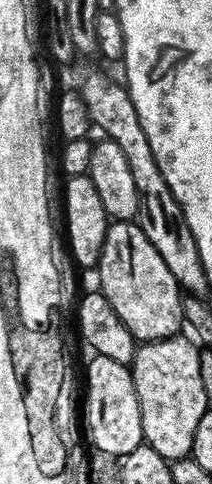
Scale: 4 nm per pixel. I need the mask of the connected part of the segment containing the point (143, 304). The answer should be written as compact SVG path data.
M110 221L95 273L101 281L99 293L111 308L115 308L115 316L127 324L138 343L158 342L182 333L185 317L181 307L181 285L171 276L171 268L163 264L163 256L155 252L155 244L147 240L136 221Z

